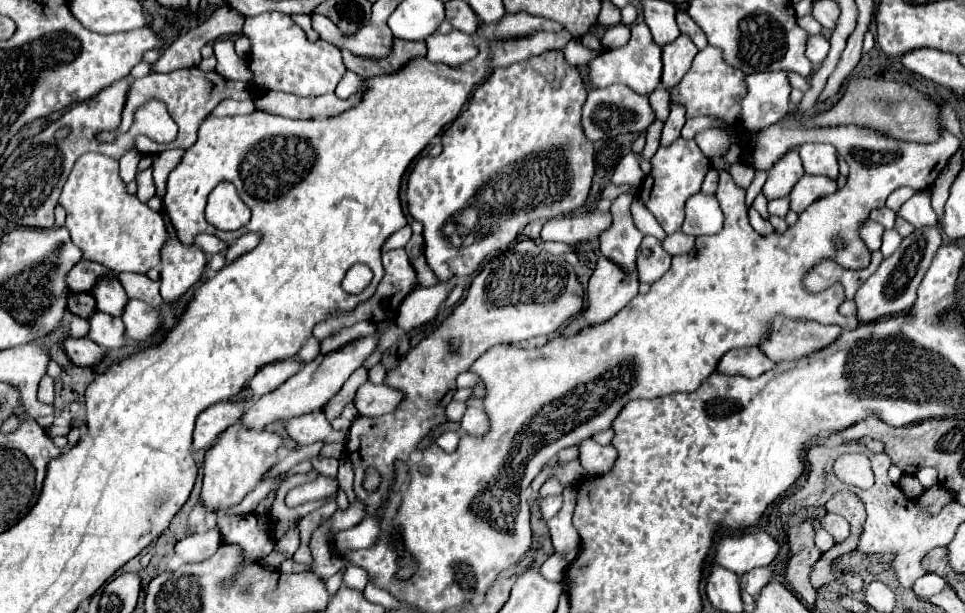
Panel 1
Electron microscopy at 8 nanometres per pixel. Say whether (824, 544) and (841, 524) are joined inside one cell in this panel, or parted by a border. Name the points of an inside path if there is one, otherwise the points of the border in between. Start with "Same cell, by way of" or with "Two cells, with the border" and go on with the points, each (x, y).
Two cells, with the border (822, 520), (821, 526), (827, 532), (829, 532), (831, 536), (833, 536), (836, 544)

